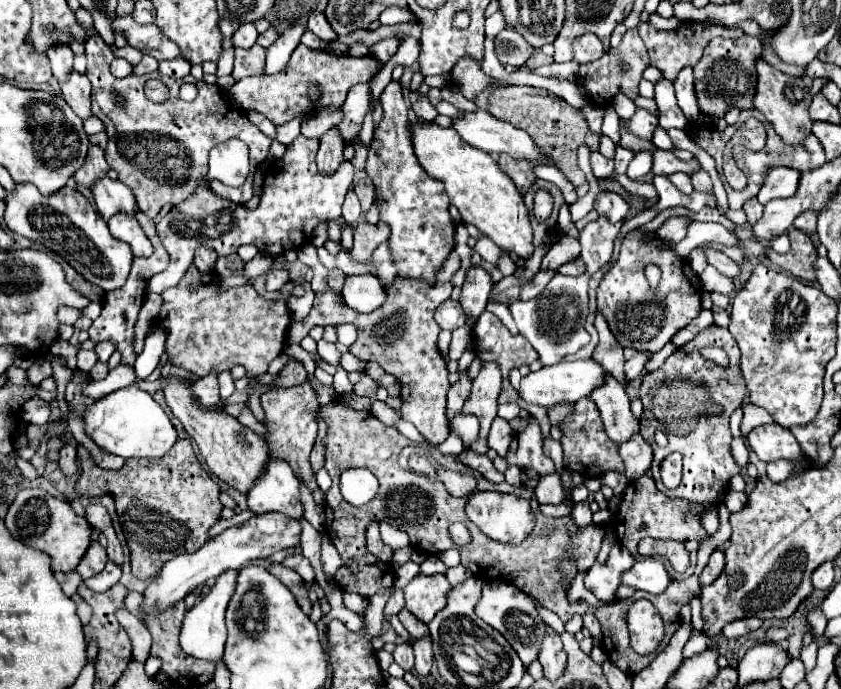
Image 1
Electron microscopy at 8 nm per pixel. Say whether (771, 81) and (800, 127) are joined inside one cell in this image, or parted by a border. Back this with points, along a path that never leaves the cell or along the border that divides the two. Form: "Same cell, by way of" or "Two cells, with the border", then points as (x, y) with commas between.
Same cell, by way of (795, 118)

